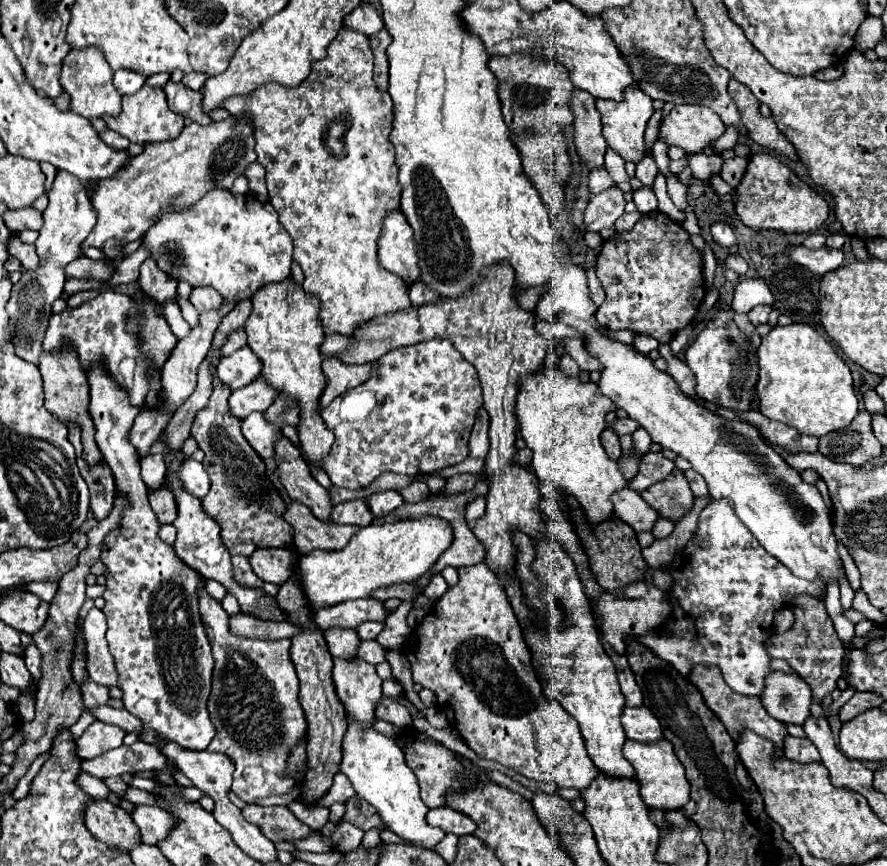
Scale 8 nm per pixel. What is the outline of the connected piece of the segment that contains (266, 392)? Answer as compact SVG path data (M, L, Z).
M254 379L248 387L234 391L228 399L230 413L238 419L248 417L254 411L266 411L276 395L272 395L272 387L264 383L264 379Z

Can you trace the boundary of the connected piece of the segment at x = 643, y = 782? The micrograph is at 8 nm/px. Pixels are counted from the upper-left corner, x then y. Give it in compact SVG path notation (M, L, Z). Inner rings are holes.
M660 739L658 743L640 743L640 741L626 741L624 743L624 757L630 761L630 765L636 771L636 779L640 783L640 797L646 807L670 811L670 809L682 809L690 801L690 783L686 781L684 767L676 759L672 751L672 743L666 739Z

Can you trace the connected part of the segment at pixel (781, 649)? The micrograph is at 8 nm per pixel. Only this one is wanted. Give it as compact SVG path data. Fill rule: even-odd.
M798 595L796 599L792 599L790 607L796 617L794 627L782 635L772 635L764 645L772 657L780 657L788 661L790 667L812 687L814 701L822 703L822 699L836 689L836 681L842 675L840 661L844 655L844 647L840 643L833 621L826 613L826 607L822 601L810 595Z

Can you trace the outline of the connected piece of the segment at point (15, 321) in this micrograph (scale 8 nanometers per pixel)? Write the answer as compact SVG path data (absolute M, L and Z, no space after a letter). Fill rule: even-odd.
M58 169L52 187L48 189L50 205L44 211L44 227L36 239L36 251L40 255L40 265L36 271L24 271L24 277L14 283L12 297L8 301L8 313L12 319L12 331L16 339L16 351L22 359L38 363L42 353L42 339L52 315L52 303L60 297L66 275L64 265L80 255L80 243L90 235L96 225L96 209L88 197L86 185L70 175L68 171Z

